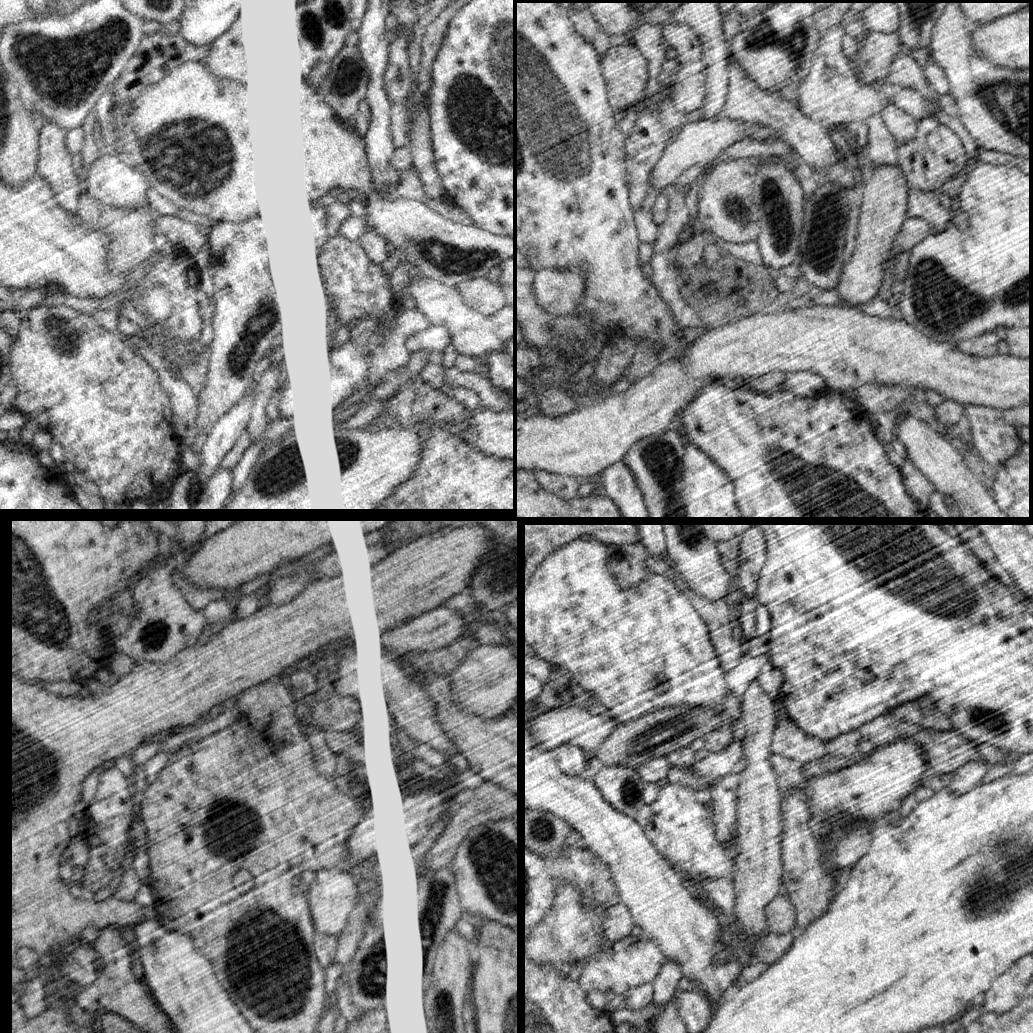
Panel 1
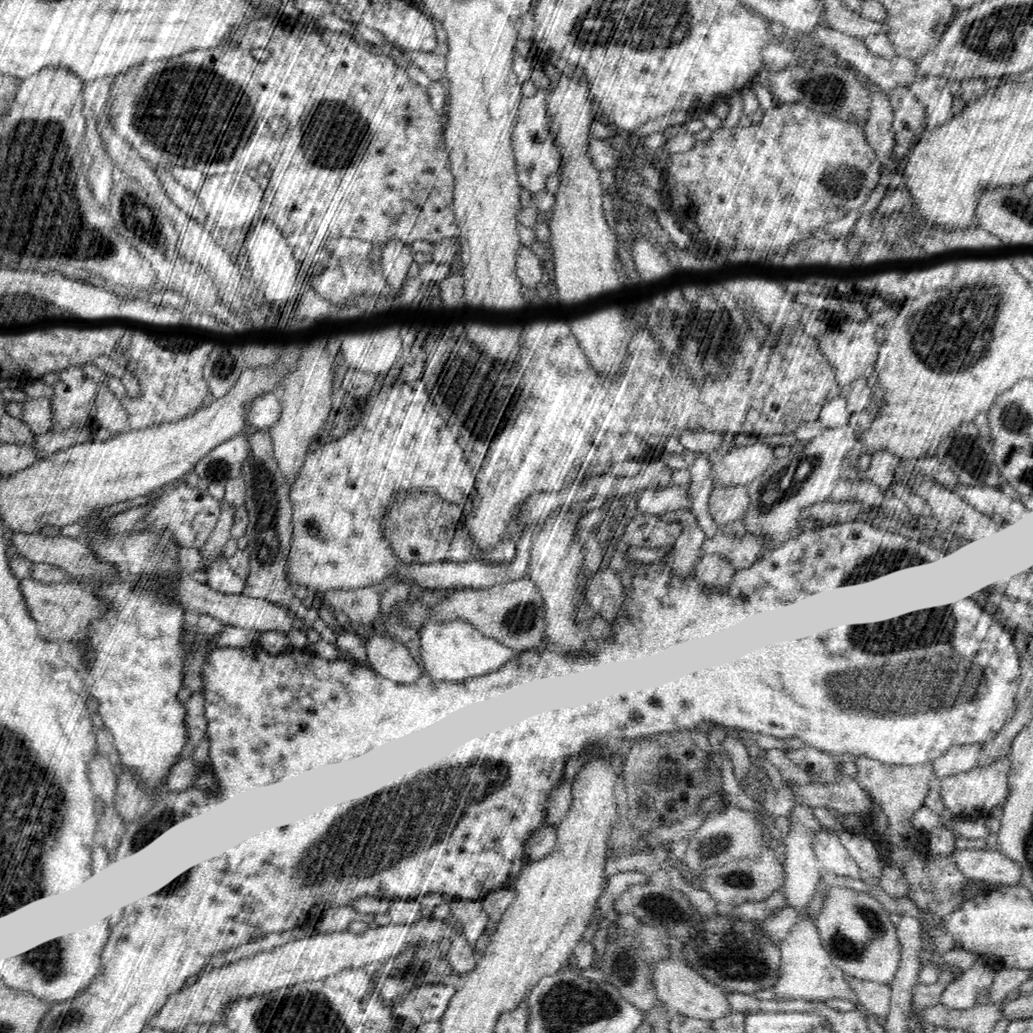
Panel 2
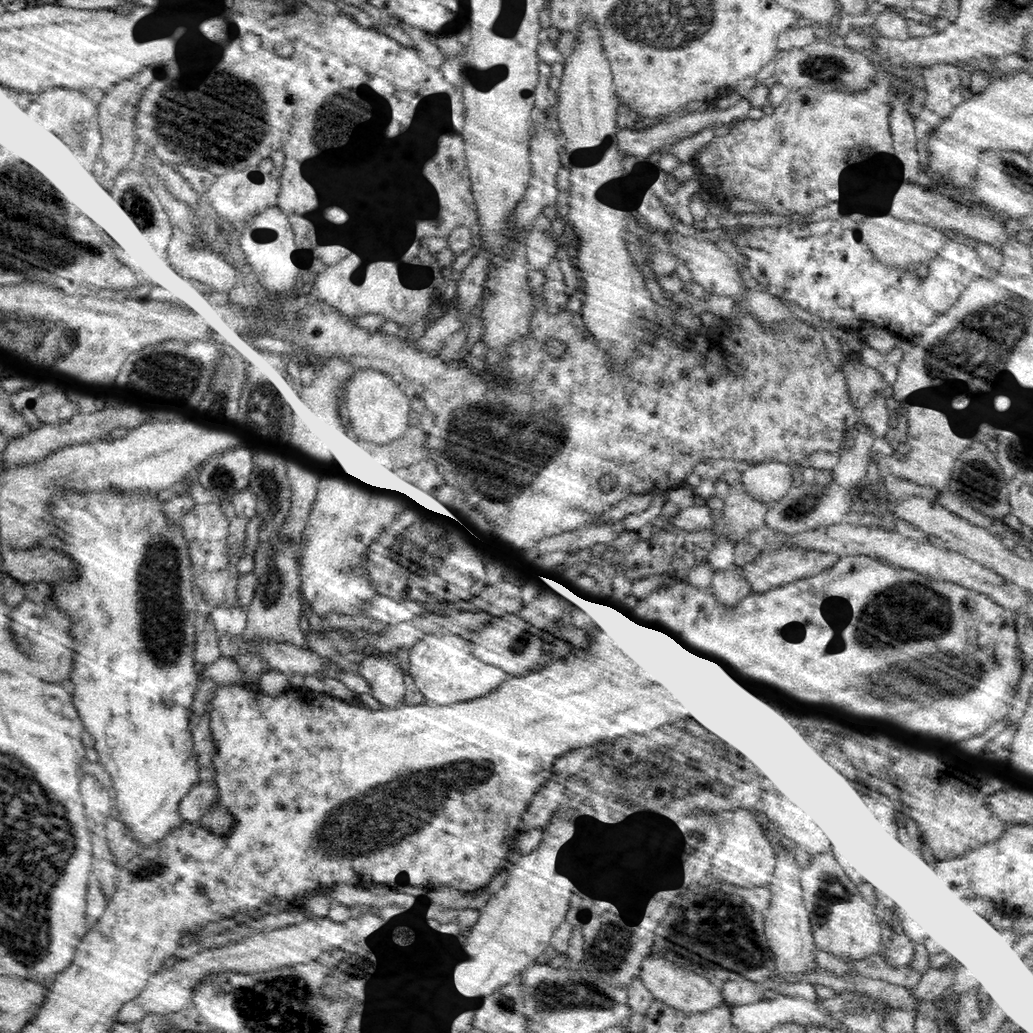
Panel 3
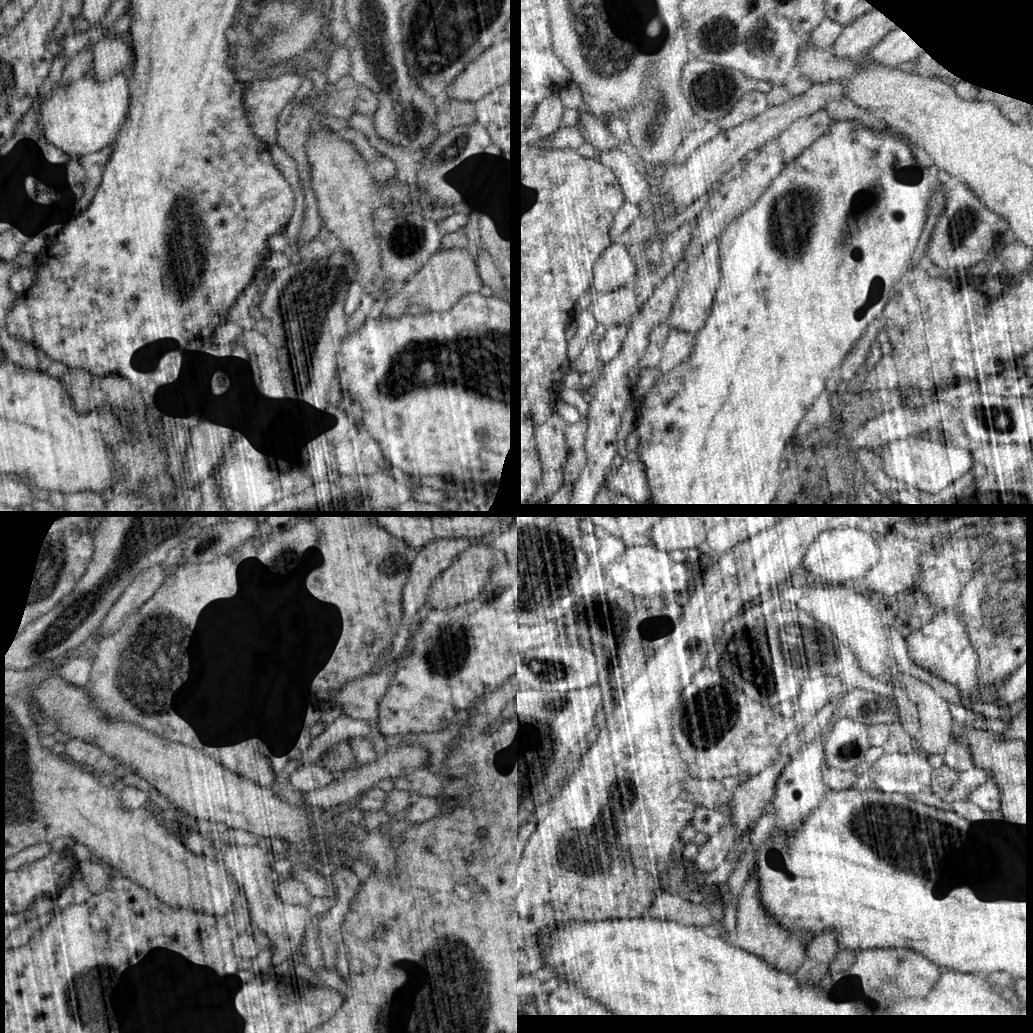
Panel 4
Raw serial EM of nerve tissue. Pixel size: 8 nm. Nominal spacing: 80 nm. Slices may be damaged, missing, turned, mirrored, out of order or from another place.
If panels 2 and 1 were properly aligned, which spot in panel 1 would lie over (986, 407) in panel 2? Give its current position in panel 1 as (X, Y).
(240, 95)

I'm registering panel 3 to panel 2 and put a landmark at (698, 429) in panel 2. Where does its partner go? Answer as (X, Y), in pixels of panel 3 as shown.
(714, 454)

